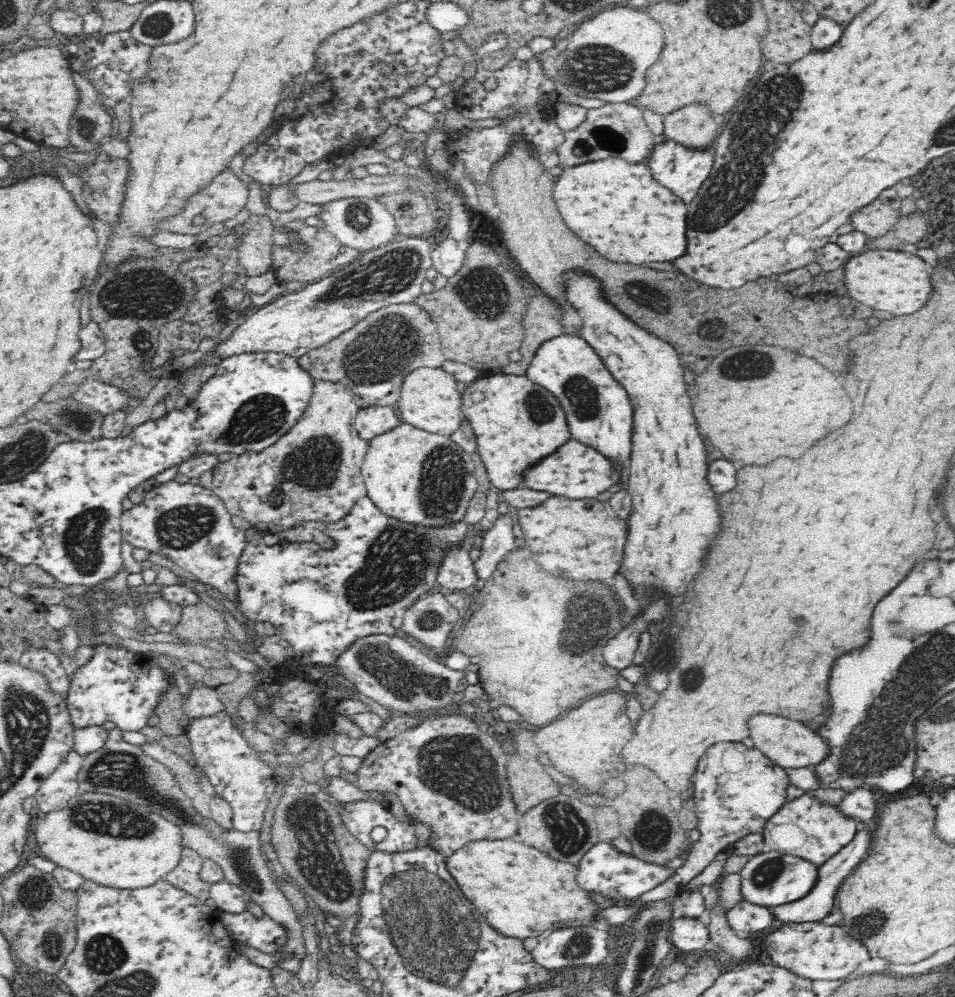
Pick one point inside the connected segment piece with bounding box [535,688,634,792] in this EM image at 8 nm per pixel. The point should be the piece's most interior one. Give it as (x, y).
(585, 741)

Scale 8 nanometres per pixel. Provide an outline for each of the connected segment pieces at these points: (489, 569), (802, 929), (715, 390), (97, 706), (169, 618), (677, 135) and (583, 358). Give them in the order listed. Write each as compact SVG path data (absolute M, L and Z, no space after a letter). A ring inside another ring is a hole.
M508 513L500 514L492 528L484 532L481 554L474 562L480 581L486 580L497 569L497 566L514 549L516 537L512 533L512 518Z
M821 921L784 923L768 934L763 943L765 951L770 954L772 965L786 968L811 981L844 978L870 958L866 947L848 936L839 925L826 926Z
M768 344L734 346L722 351L706 369L697 372L695 383L687 386L687 393L698 432L726 458L744 464L766 464L778 456L796 460L854 418L854 406L844 388L844 378L814 358L790 354Z
M100 645L95 648L91 661L77 667L71 688L66 693L70 702L70 715L74 716L76 728L84 726L101 726L106 721L113 722L123 731L139 731L147 725L149 717L156 710L159 697L167 690L167 676L156 669L150 659L143 653L132 653L126 649Z
M159 595L147 602L145 608L148 622L159 632L173 633L181 621L184 606Z
M688 106L677 110L663 121L664 134L668 141L672 141L692 151L707 153L714 150L717 140L716 130L718 125L714 123L714 117L704 106Z
M554 334L553 338L545 342L537 352L526 375L532 382L547 388L561 402L572 438L593 446L610 458L622 458L623 466L629 464L635 410L626 387L605 365L601 355L588 341L576 334Z

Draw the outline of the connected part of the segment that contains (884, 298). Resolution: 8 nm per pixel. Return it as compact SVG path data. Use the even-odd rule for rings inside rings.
M873 250L865 252L848 264L845 283L854 298L860 302L878 308L880 312L890 312L894 316L902 314L914 314L920 308L926 306L930 300L934 286L932 286L932 274L930 266L908 252L896 252L896 250Z

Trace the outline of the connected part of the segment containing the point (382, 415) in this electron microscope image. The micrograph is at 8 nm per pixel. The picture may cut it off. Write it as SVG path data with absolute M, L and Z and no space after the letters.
M371 406L358 411L355 429L359 437L370 444L374 438L390 432L401 424L390 406Z

